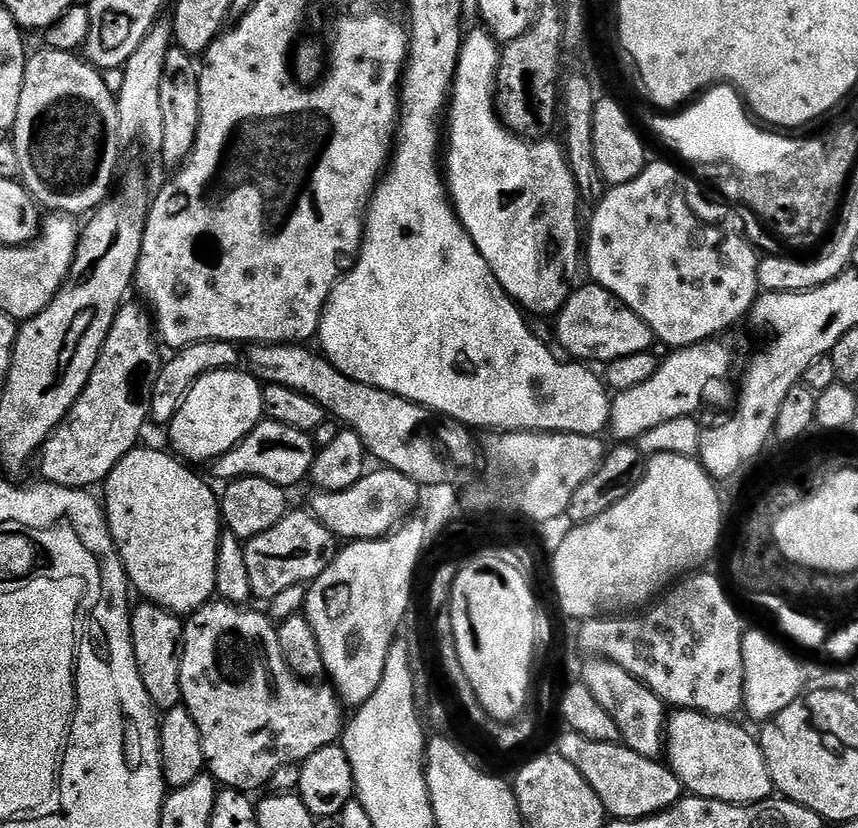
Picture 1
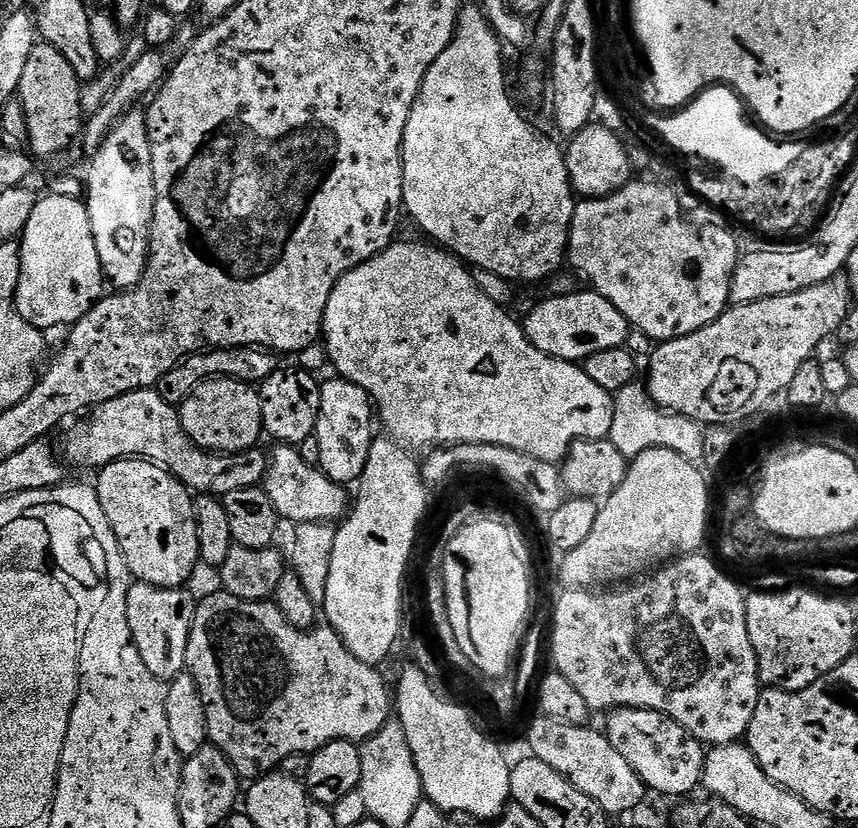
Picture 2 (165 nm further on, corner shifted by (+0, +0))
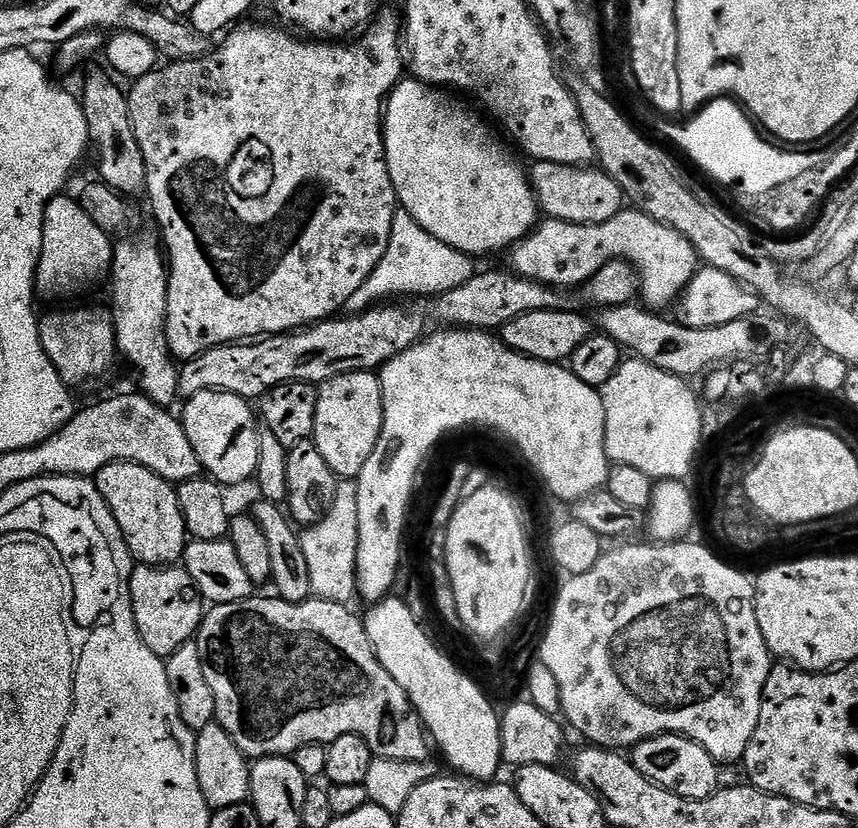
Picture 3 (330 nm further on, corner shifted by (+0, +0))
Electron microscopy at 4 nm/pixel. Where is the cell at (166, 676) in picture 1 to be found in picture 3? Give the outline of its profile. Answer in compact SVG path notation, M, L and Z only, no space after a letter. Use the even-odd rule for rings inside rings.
M136 566L129 580L129 596L133 604L134 622L138 626L142 642L146 642L146 646L150 646L150 650L154 650L154 654L162 658L172 656L200 631L206 602L194 586L188 571L182 566Z

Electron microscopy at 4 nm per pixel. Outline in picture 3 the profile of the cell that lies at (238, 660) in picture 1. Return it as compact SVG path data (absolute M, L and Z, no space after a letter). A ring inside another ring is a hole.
M253 594L247 600L209 607L205 611L204 621L200 624L200 631L194 637L194 643L198 646L198 654L202 654L202 670L206 670L206 682L210 682L210 694L214 698L215 723L220 724L222 730L226 730L226 734L230 734L230 738L234 738L234 746L238 746L238 750L242 750L244 756L258 761L264 759L265 756L291 757L292 752L298 750L298 746L307 744L327 746L333 744L338 738L342 738L342 734L354 734L361 736L370 746L373 757L382 760L427 761L430 737L424 723L420 721L420 715L408 701L408 695L398 686L398 682L394 682L394 678L390 678L388 671L378 662L376 652L364 629L363 619L359 615L356 617L351 612L353 609L347 604L315 598L306 599L301 604L291 604L269 596Z

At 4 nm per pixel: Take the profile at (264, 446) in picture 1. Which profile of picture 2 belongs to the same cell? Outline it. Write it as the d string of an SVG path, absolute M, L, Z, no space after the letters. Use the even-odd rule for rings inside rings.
M150 388L122 394L116 400L106 402L99 408L91 409L88 418L88 424L78 425L69 434L68 441L64 444L65 457L63 456L63 459L69 465L72 463L76 468L99 470L107 464L113 464L119 460L148 460L152 464L157 464L159 468L166 469L172 477L185 484L193 493L217 498L222 498L226 494L234 494L234 490L246 490L263 485L268 474L270 460L265 453L263 456L260 450L249 450L239 454L221 454L207 452L205 448L199 448L186 434L180 421L179 411L161 398L159 391Z

